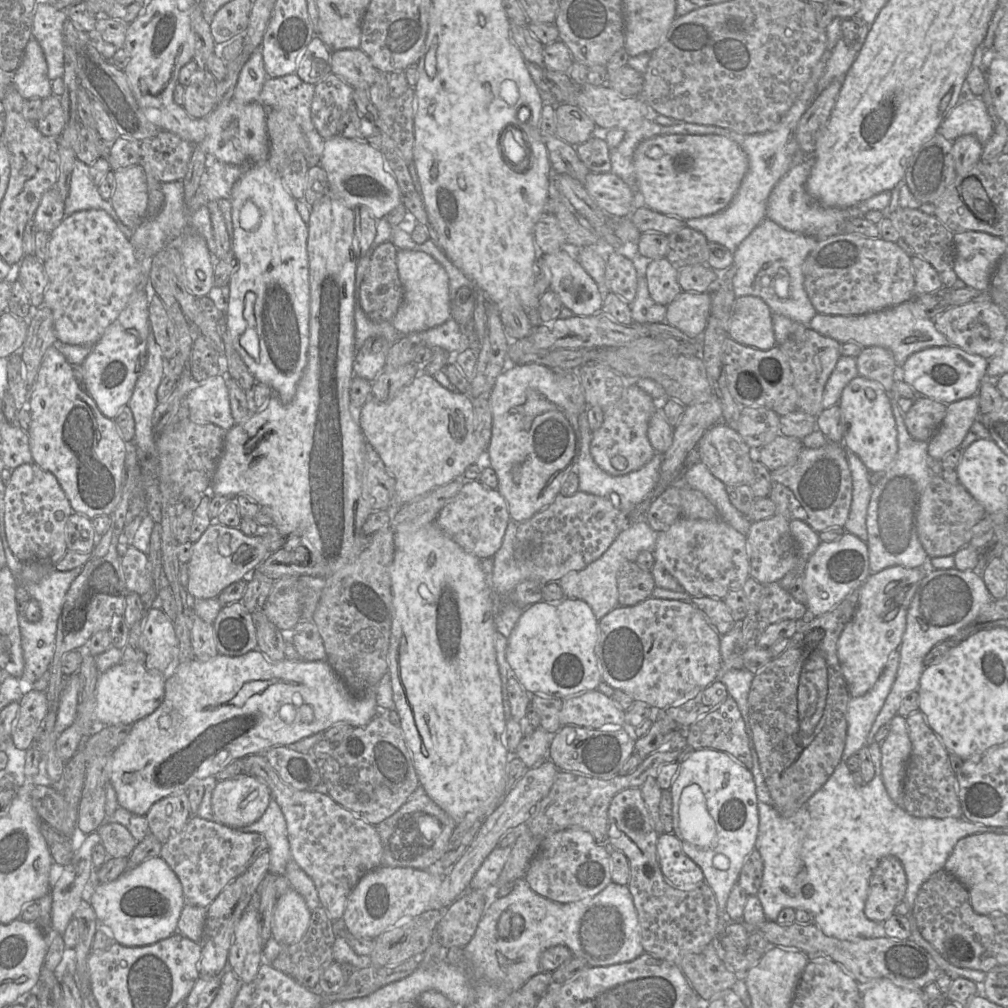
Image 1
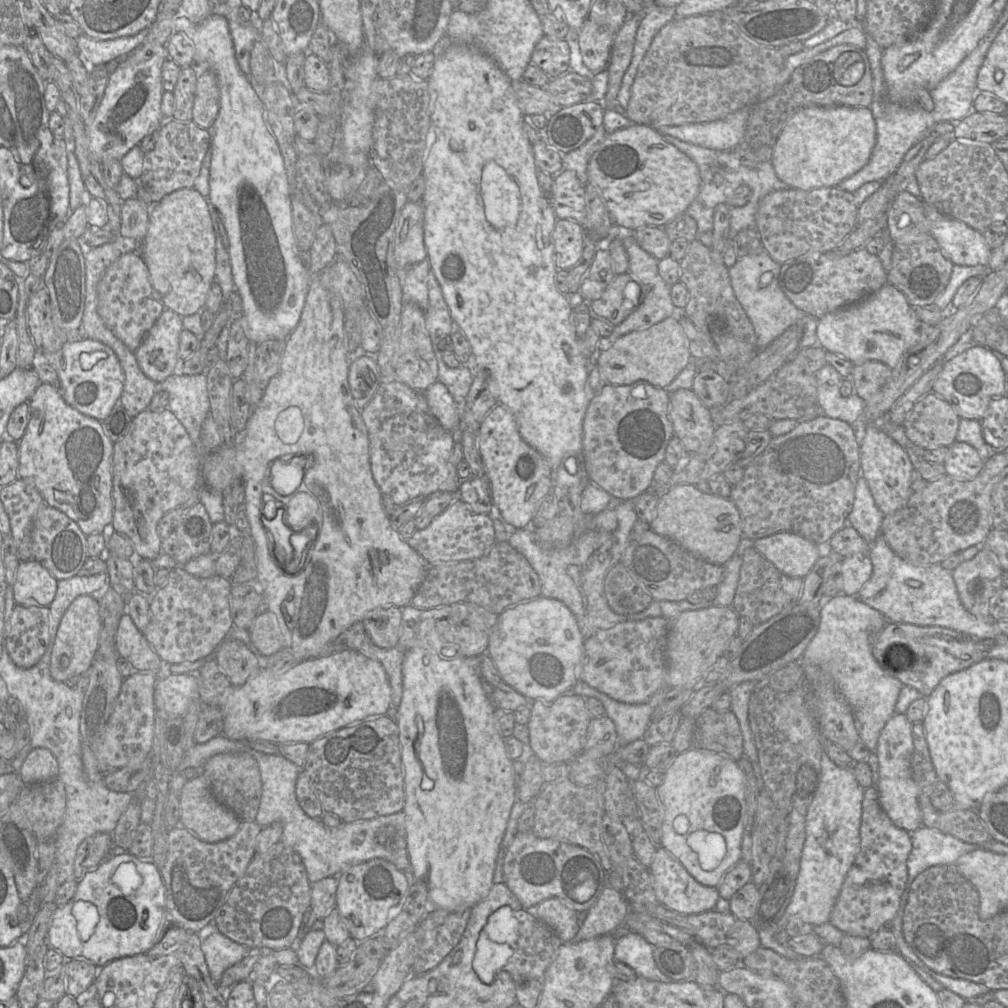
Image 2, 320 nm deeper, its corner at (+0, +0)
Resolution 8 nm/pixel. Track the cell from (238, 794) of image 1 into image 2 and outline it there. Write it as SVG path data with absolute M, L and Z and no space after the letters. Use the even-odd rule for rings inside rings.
M200 773L182 787L180 800L180 824L198 839L217 843L232 837L239 829L241 820L213 796L209 780Z

